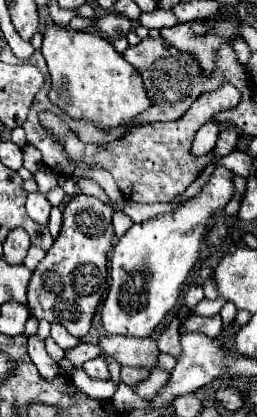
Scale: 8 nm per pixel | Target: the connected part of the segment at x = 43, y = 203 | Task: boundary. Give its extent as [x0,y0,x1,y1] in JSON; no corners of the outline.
[27,193,51,225]

